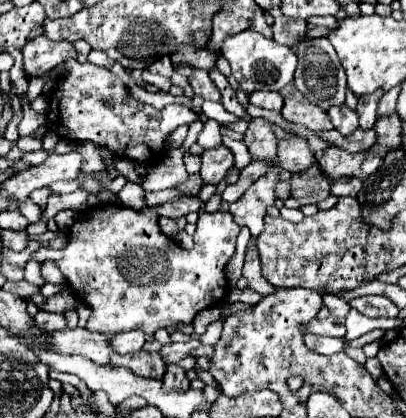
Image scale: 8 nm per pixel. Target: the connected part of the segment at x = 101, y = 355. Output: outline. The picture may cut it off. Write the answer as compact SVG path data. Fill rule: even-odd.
M82 327L66 329L60 333L48 333L48 337L56 341L56 349L60 349L60 353L82 355L98 365L108 365L110 357L114 355L108 335L96 335Z

